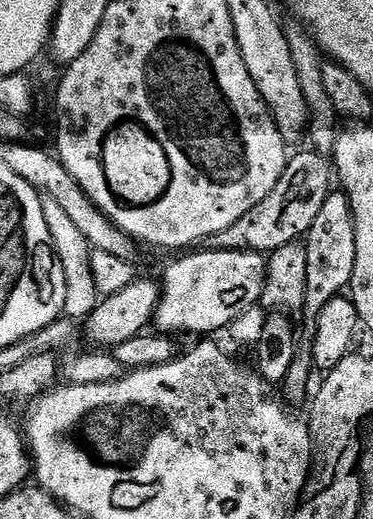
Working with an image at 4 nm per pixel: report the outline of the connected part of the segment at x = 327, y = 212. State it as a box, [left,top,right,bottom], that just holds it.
[304,192,356,320]

